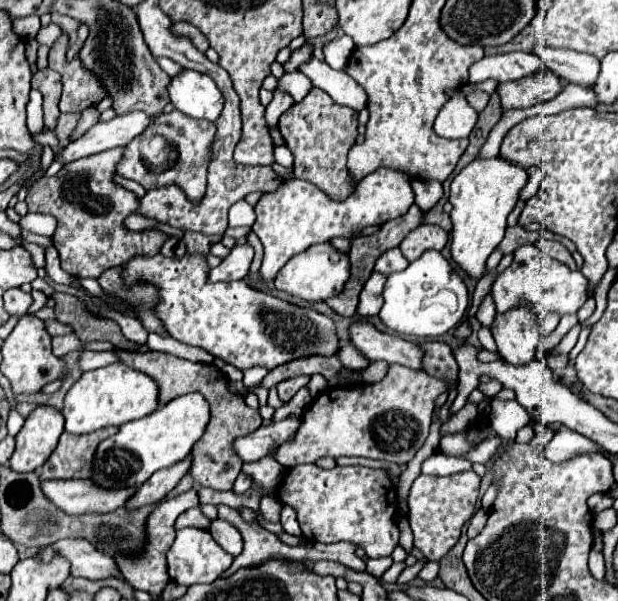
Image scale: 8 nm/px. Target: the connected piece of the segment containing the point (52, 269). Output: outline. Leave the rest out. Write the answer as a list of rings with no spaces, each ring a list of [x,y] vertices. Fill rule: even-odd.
[[[22,231],[22,239],[24,239],[24,241],[30,241],[30,243],[36,243],[36,245],[40,245],[40,247],[44,247],[44,251],[46,251],[46,267],[44,267],[44,269],[46,269],[46,273],[48,273],[48,277],[50,277],[52,281],[64,283],[64,285],[80,283],[74,275],[62,271],[62,267],[60,267],[60,257],[58,257],[56,247],[52,245],[52,239],[40,237],[40,235],[32,235],[32,233],[26,233],[26,231]]]

